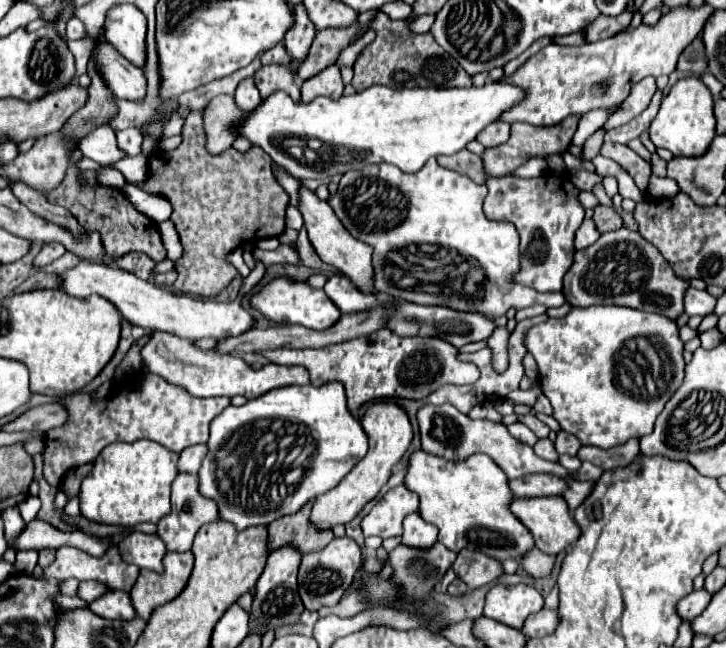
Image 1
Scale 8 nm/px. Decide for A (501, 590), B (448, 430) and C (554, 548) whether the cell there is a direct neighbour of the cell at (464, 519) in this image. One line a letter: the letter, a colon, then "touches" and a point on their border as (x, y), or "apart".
A: apart
B: touches (467, 457)
C: touches (521, 522)

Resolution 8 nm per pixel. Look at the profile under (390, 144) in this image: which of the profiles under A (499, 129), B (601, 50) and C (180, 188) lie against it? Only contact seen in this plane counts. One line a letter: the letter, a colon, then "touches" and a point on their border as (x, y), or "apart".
A: touches (486, 127)
B: touches (517, 103)
C: touches (263, 150)

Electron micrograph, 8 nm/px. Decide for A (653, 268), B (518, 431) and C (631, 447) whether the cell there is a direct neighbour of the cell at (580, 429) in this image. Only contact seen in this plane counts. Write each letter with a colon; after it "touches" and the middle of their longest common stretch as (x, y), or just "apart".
A: touches (626, 306)
B: apart
C: touches (611, 447)

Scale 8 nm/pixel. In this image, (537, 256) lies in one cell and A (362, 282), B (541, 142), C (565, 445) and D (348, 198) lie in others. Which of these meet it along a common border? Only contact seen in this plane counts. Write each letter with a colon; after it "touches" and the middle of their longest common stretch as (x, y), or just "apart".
A: apart
B: touches (498, 177)
C: apart
D: touches (518, 248)

